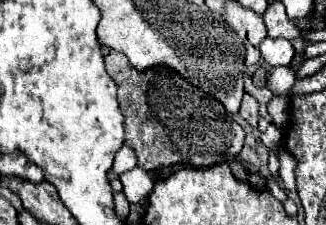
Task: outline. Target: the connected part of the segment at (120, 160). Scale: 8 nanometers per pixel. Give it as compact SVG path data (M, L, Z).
M127 144L119 152L115 152L115 162L113 162L113 172L115 174L123 174L123 172L127 172L135 166L137 166L137 156Z

